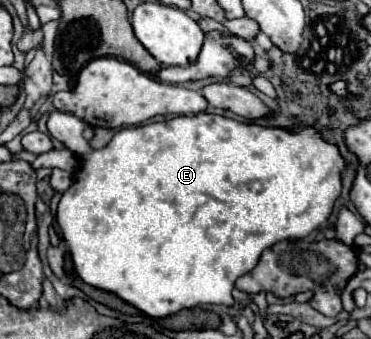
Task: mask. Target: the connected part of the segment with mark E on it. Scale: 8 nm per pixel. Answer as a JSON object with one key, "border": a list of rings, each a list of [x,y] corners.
{"border":[[[50,112],[48,116],[48,132],[52,138],[60,140],[76,158],[80,160],[78,170],[74,172],[74,182],[72,186],[62,194],[58,210],[56,210],[56,222],[62,230],[62,242],[66,246],[66,252],[70,254],[76,274],[90,286],[106,290],[128,302],[130,306],[138,308],[150,318],[162,320],[168,318],[182,308],[196,308],[200,304],[224,304],[224,306],[240,306],[232,298],[232,288],[234,282],[242,276],[248,274],[256,264],[260,254],[274,246],[274,242],[280,240],[290,240],[290,238],[306,238],[310,232],[314,232],[318,226],[322,226],[334,206],[334,200],[340,196],[342,190],[342,180],[340,180],[340,170],[344,168],[344,160],[338,154],[338,148],[334,144],[324,142],[314,128],[300,128],[300,130],[282,130],[282,128],[262,128],[254,124],[242,124],[218,114],[192,114],[192,116],[178,116],[166,122],[152,122],[152,124],[142,124],[142,126],[132,126],[132,128],[122,128],[118,130],[112,140],[104,148],[90,148],[88,140],[83,136],[86,123],[80,118],[68,112]]]}

